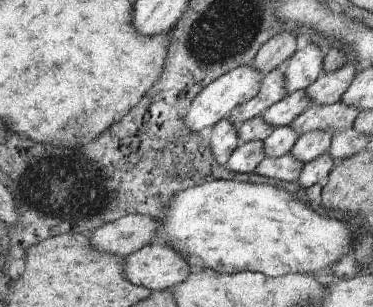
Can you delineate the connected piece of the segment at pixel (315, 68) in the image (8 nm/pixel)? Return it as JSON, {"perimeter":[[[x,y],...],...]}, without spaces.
{"perimeter":[[[309,43],[295,54],[283,66],[287,93],[305,90],[311,86],[323,70],[323,52],[317,44]]]}

